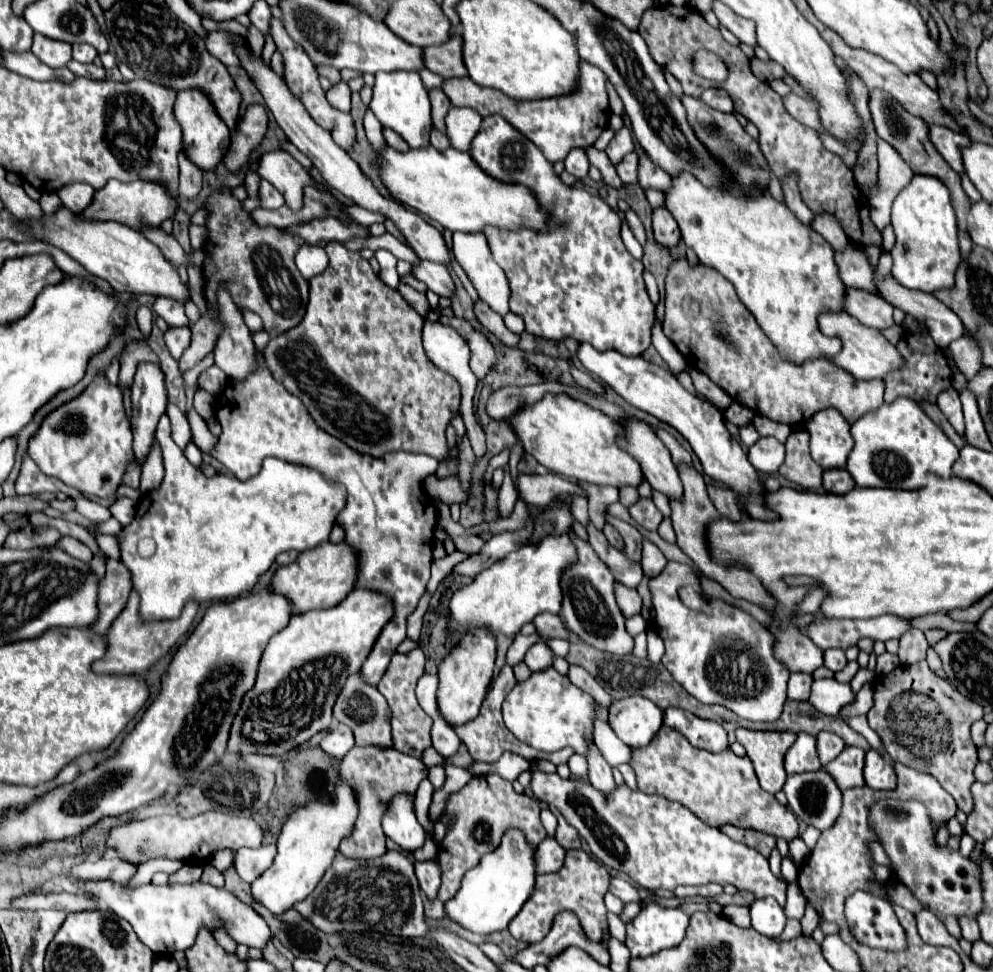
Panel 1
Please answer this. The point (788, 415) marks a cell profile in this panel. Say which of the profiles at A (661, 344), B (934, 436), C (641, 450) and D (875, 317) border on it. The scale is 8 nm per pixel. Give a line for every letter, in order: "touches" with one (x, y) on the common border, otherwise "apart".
A: touches (673, 344)
B: touches (868, 412)
C: apart
D: apart

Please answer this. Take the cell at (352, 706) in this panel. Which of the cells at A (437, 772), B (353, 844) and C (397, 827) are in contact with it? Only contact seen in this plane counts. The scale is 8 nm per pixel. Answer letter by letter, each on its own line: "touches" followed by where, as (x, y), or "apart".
A: apart
B: touches (374, 746)
C: apart

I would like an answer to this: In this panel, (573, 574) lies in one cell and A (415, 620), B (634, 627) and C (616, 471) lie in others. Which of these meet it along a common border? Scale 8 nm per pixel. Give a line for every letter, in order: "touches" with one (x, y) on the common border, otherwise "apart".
A: apart
B: touches (626, 629)
C: apart

